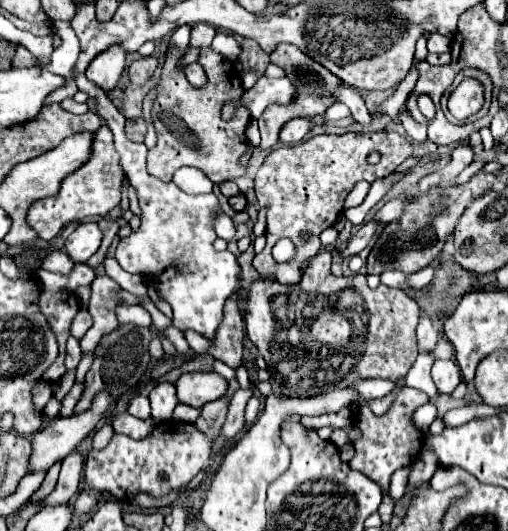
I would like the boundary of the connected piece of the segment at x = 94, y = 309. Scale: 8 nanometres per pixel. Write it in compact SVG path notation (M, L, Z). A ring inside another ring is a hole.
M97 276L91 284L91 302L89 302L89 314L93 316L91 330L81 340L81 350L91 352L103 334L117 328L115 320L115 308L117 304L141 304L141 298L119 288L109 276Z

